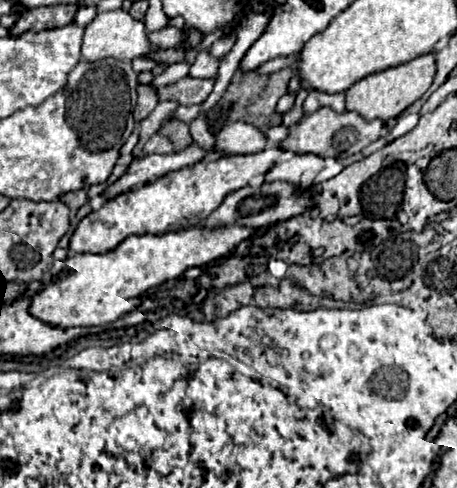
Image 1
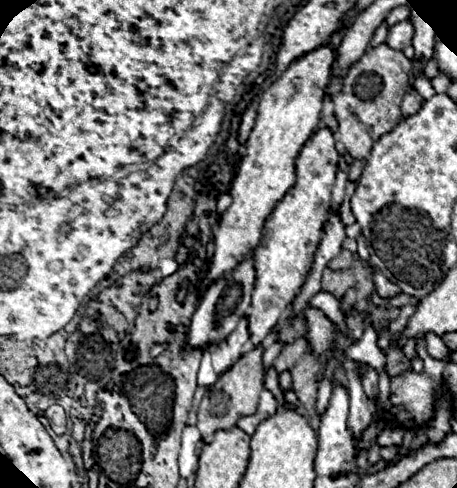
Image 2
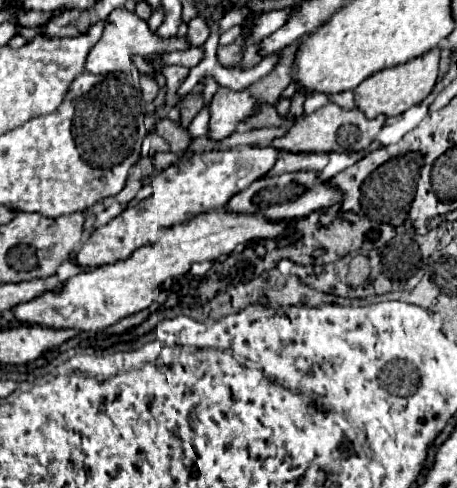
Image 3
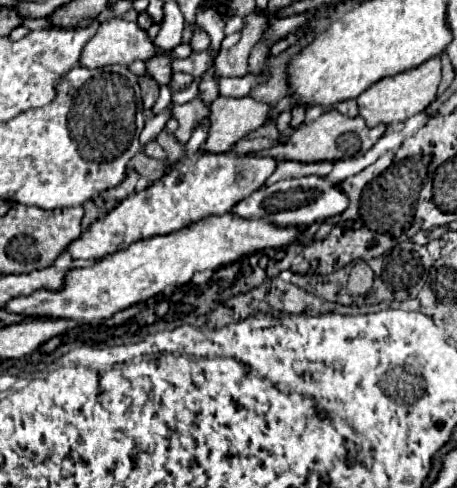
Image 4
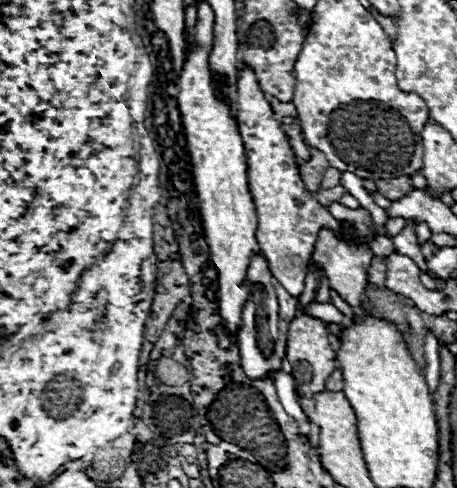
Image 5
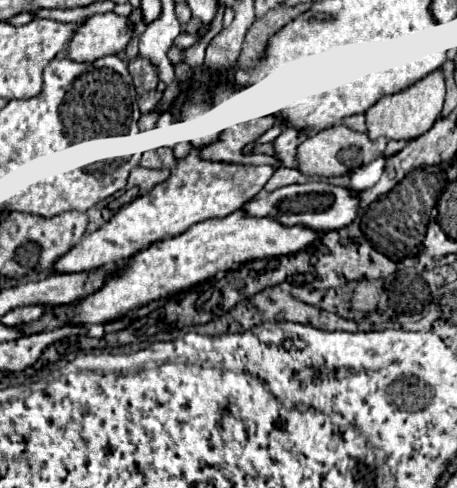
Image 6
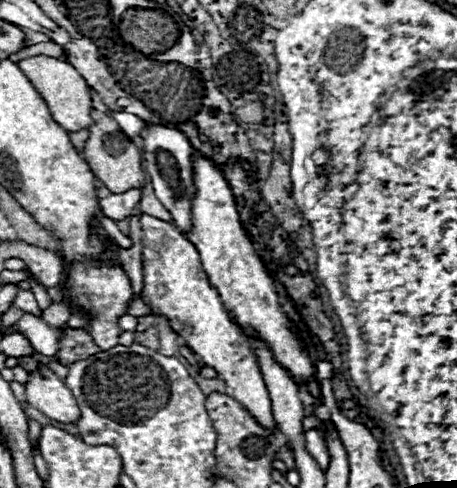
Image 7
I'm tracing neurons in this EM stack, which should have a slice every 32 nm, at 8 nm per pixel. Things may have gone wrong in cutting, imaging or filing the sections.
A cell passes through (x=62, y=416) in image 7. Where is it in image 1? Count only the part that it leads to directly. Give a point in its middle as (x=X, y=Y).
(x=116, y=34)

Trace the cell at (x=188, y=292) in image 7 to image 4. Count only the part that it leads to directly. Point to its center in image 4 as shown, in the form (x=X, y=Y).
(x=200, y=186)

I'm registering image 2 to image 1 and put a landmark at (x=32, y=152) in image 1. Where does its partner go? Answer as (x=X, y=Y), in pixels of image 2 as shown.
(x=422, y=167)

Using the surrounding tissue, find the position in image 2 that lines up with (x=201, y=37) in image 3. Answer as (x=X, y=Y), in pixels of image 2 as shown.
(x=391, y=362)

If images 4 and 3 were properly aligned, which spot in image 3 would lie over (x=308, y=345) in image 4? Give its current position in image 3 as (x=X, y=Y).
(x=306, y=337)

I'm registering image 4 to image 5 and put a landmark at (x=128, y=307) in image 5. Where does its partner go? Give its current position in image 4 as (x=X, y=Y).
(x=304, y=336)

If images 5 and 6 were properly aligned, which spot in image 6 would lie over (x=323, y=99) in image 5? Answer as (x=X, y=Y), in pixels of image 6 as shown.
(x=77, y=182)

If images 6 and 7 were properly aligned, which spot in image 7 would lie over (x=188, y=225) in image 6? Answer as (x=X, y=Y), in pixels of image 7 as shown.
(x=210, y=289)

